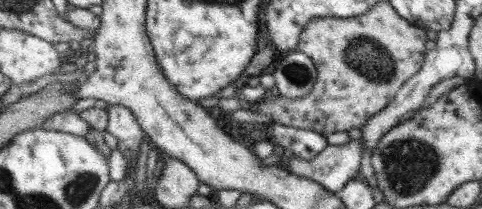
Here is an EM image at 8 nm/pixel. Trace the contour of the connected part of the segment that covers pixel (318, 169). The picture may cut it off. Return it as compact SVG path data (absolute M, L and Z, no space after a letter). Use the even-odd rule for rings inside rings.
M351 139L349 144L343 146L328 145L312 160L287 154L289 162L286 163L286 171L317 182L327 191L338 193L347 182L359 178L361 152L361 144Z

